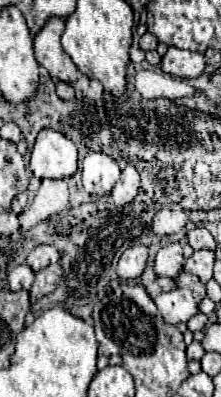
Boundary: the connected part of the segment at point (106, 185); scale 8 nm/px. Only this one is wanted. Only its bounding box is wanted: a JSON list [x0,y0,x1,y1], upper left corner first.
[82,153,120,195]

